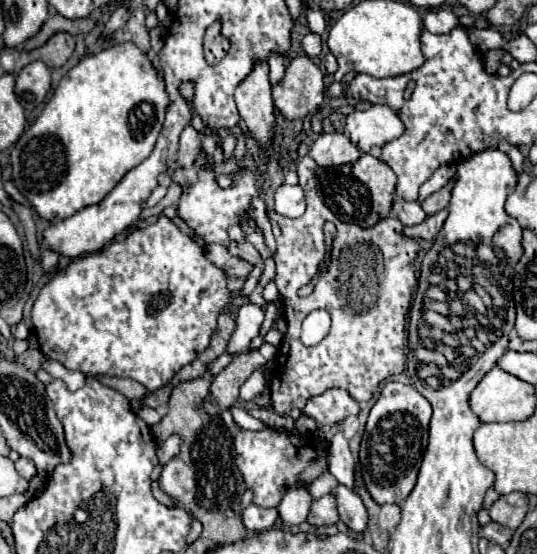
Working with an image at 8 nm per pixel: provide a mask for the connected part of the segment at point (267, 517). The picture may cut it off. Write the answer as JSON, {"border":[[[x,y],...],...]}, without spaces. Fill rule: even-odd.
{"border":[[[251,503],[249,507],[245,507],[241,511],[243,525],[247,527],[249,533],[259,533],[259,531],[265,531],[265,529],[271,529],[277,515],[279,515],[277,509],[265,509],[265,507],[259,507],[255,503]]]}

